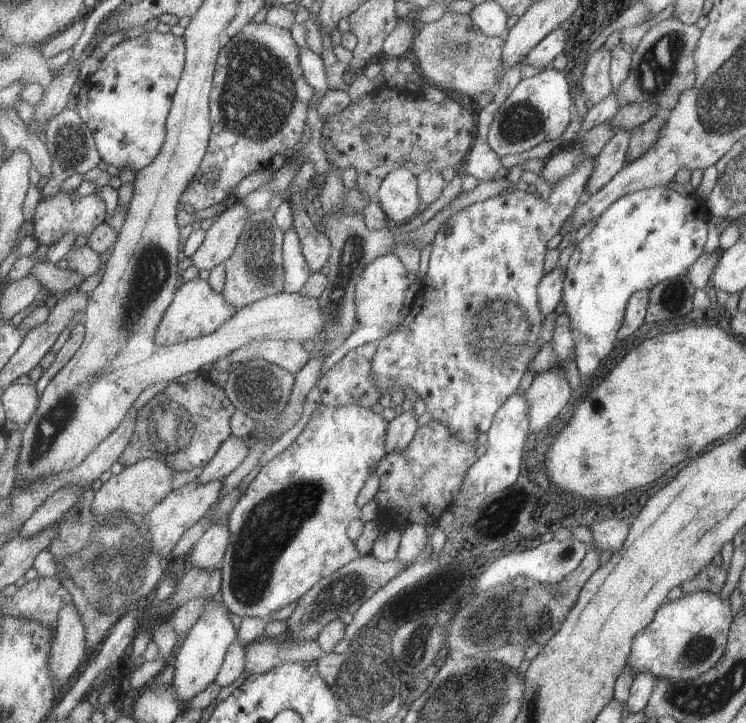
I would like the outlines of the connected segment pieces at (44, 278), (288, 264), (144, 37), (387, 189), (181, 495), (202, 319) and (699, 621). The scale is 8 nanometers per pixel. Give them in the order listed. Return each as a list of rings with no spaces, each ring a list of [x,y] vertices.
[[[50,261],[37,263],[30,272],[30,275],[38,280],[38,283],[46,289],[48,295],[54,293],[69,293],[77,290],[85,280],[79,273],[73,272],[70,268],[61,270]]]
[[[293,226],[285,232],[282,253],[283,288],[286,293],[298,293],[308,283],[312,272],[301,252],[300,238]]]
[[[156,31],[147,32],[138,36],[137,38],[122,40],[117,46],[114,46],[106,57],[101,61],[100,68],[94,72],[91,76],[85,78],[83,86],[79,89],[77,93],[78,105],[76,108],[77,114],[86,124],[86,127],[90,130],[93,135],[100,159],[107,163],[108,165],[113,165],[118,169],[129,169],[133,172],[140,171],[142,168],[148,167],[161,153],[161,149],[165,145],[166,134],[168,130],[165,128],[165,124],[168,122],[169,113],[172,111],[173,107],[173,97],[177,93],[178,84],[181,81],[181,77],[184,75],[185,71],[185,42],[182,37],[174,36],[172,33],[162,34]]]
[[[398,168],[385,177],[385,183],[376,194],[376,201],[387,215],[388,221],[406,222],[420,208],[420,182],[409,169]]]
[[[197,480],[170,492],[158,505],[154,506],[148,514],[150,520],[150,533],[153,534],[153,548],[162,557],[168,559],[172,556],[174,548],[181,541],[181,537],[197,524],[215,503],[218,503],[221,490],[221,480],[214,480],[207,484],[199,484]]]
[[[199,278],[184,281],[157,328],[156,342],[158,345],[176,345],[210,335],[218,331],[218,328],[221,328],[229,319],[233,319],[237,312],[238,309],[221,293],[216,292],[208,281]]]
[[[699,591],[679,600],[666,600],[653,623],[633,640],[628,661],[631,672],[652,674],[656,682],[696,679],[711,670],[724,655],[730,624],[730,602],[720,598],[720,593]]]

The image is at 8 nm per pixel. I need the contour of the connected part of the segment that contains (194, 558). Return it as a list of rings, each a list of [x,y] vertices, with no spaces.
[[[214,523],[186,556],[186,562],[188,566],[198,568],[200,571],[221,569],[228,544],[229,529],[226,525]]]

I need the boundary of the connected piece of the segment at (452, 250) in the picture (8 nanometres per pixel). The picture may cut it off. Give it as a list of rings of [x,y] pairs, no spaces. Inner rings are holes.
[[[586,156],[574,169],[571,174],[564,176],[554,187],[552,194],[542,200],[537,195],[530,192],[523,192],[516,188],[514,192],[501,193],[486,201],[475,203],[473,206],[458,212],[455,216],[448,218],[444,224],[439,227],[438,233],[432,243],[432,253],[430,256],[430,267],[426,277],[421,282],[421,288],[414,296],[414,300],[408,307],[406,319],[402,322],[401,328],[394,333],[386,333],[377,341],[377,355],[373,359],[372,374],[377,386],[381,389],[381,394],[390,394],[392,388],[398,386],[403,392],[410,387],[416,392],[418,397],[422,397],[426,404],[426,410],[430,413],[434,421],[443,423],[452,435],[460,438],[466,443],[477,442],[480,434],[489,432],[494,424],[497,412],[506,403],[506,398],[516,393],[516,388],[520,384],[520,378],[528,370],[530,360],[536,356],[536,352],[542,346],[540,340],[540,326],[544,320],[544,314],[540,310],[540,300],[538,298],[537,288],[544,276],[544,254],[546,254],[546,242],[560,232],[564,220],[574,212],[582,193],[587,188],[590,176],[593,175],[596,167],[595,158]]]

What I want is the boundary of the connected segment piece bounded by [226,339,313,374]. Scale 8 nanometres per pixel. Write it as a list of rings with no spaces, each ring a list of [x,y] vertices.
[[[252,341],[246,348],[233,351],[226,356],[230,363],[244,363],[246,359],[263,359],[277,365],[279,368],[298,373],[313,354],[306,352],[299,341]]]

